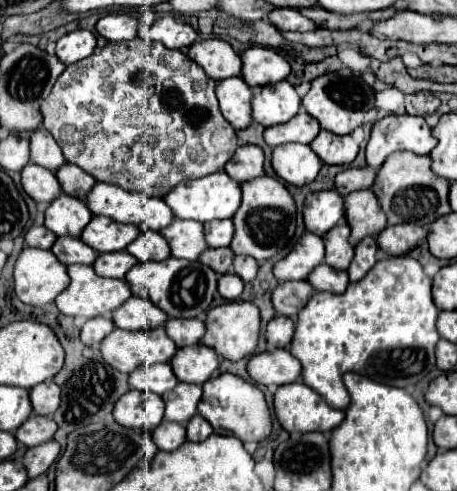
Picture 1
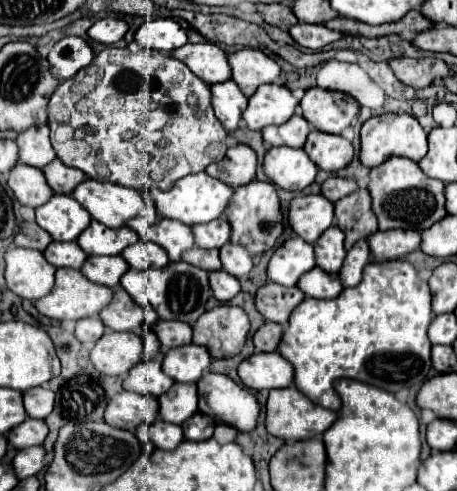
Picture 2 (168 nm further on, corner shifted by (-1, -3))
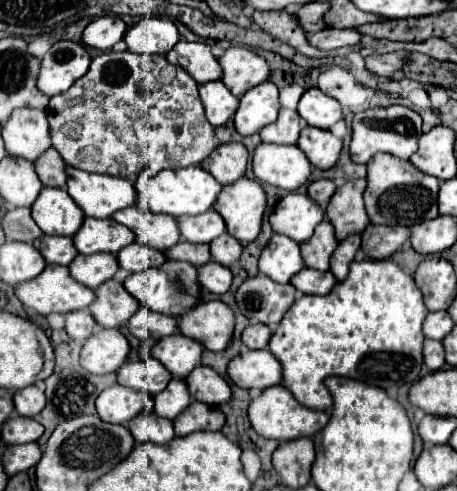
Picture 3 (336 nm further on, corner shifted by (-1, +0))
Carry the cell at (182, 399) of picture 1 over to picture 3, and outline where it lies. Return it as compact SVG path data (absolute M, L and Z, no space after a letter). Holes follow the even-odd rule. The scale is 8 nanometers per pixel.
M172 379L166 391L154 395L154 411L166 419L174 419L190 405L190 393L182 379Z

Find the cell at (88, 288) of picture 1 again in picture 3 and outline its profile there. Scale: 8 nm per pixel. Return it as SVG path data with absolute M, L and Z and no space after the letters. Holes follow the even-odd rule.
M46 265L46 269L26 281L26 283L18 283L14 287L14 295L22 301L24 307L30 307L34 311L38 311L40 315L48 315L48 313L68 313L74 309L88 309L92 301L94 301L94 291L82 283L78 283L76 279L72 279L72 275L68 275L68 267L62 265Z

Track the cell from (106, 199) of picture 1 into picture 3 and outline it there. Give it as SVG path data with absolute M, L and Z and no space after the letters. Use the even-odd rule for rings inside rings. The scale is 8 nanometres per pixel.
M66 165L68 195L84 211L86 217L106 219L122 207L136 203L132 181L102 173L88 173Z

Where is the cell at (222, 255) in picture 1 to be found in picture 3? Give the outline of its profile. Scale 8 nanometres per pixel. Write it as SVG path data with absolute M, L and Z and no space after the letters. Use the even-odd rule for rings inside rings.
M188 241L176 243L176 247L170 247L170 251L164 251L164 255L166 255L166 259L188 261L188 263L192 263L196 267L210 261L208 245L194 245L194 243L188 243Z

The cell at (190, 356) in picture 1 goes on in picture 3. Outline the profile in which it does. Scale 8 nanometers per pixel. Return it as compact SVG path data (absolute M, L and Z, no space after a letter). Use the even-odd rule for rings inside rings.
M170 335L158 340L151 349L156 357L174 377L184 379L202 359L202 345L184 335Z

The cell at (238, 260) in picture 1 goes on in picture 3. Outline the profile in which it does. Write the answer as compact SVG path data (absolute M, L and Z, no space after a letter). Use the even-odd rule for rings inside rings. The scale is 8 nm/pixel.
M222 233L214 241L210 241L212 261L216 261L224 267L230 267L234 261L238 261L240 253L242 253L242 243L238 243L238 239L234 239L228 233Z

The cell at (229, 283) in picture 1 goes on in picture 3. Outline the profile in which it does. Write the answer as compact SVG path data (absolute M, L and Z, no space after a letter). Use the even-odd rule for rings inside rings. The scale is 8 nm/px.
M208 261L202 267L198 267L198 283L208 289L210 293L222 295L232 285L232 273L228 267L222 267L220 263Z

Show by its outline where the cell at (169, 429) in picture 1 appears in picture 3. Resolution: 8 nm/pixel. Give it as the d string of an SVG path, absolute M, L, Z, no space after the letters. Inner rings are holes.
M140 415L136 417L136 423L130 421L128 425L130 433L136 441L150 441L150 443L170 443L174 439L174 427L170 419L162 419L160 415Z

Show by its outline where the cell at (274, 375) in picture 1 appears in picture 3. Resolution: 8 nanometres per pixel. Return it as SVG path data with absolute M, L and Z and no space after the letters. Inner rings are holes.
M268 349L244 351L228 363L228 377L242 389L268 389L282 381L282 367Z

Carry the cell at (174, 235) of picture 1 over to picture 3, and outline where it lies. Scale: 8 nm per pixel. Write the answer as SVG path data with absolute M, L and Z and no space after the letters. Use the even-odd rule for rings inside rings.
M136 205L114 211L114 221L126 225L134 235L136 243L154 247L158 251L166 251L180 241L178 223L170 215L154 215L150 211L142 211Z

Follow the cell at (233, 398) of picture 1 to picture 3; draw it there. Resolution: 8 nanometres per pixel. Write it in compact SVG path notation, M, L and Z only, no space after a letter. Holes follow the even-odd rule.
M200 365L184 381L190 387L190 393L196 401L208 405L220 405L232 397L228 383L212 367Z

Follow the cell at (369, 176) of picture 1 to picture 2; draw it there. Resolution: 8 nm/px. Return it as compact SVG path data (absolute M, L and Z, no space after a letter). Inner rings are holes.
M332 176L322 184L322 196L326 196L330 202L338 202L340 198L352 194L354 190L358 190L358 184L354 180L338 176Z

